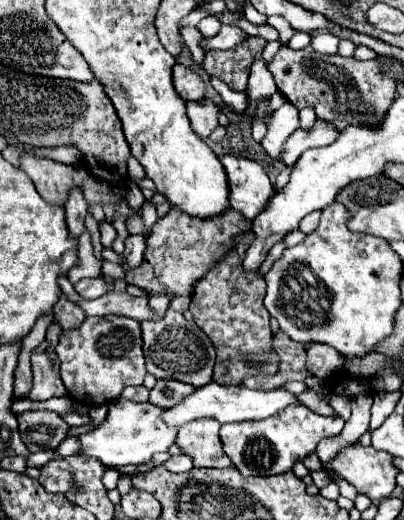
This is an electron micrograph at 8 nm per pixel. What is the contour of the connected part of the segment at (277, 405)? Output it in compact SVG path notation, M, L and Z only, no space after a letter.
M211 382L203 388L197 388L191 396L187 396L187 400L179 402L175 408L169 408L163 414L163 420L167 420L167 424L171 424L171 426L183 426L197 418L215 418L221 424L243 422L243 420L265 420L265 418L275 416L277 412L285 410L291 404L301 404L301 402L297 400L297 394L291 394L285 388L275 388L275 390L265 392L265 390L249 390L243 384L221 386L217 382Z

